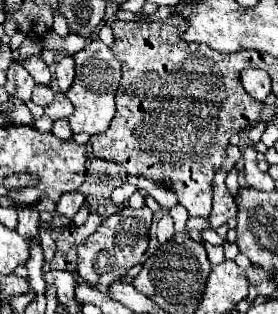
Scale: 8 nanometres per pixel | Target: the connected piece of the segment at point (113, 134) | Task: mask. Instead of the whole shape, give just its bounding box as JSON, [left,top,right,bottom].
[91,16,261,216]

